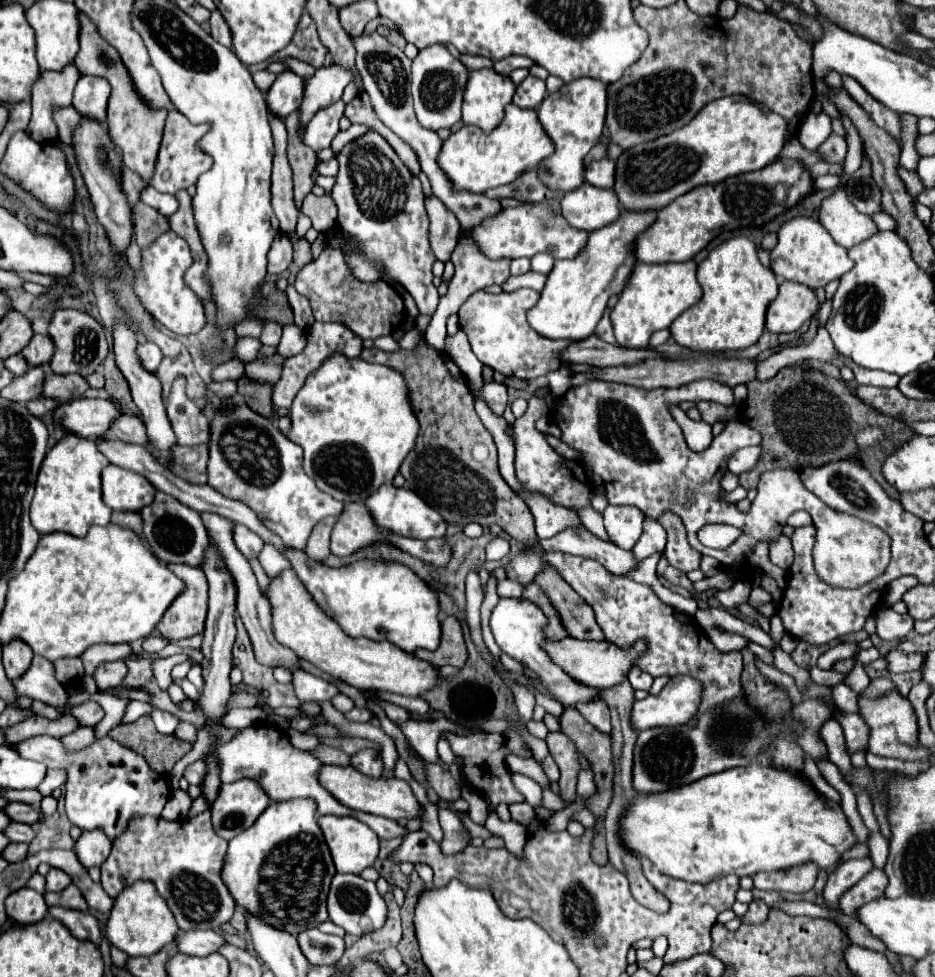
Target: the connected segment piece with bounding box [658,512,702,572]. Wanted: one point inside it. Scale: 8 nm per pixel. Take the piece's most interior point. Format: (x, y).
(680, 554)

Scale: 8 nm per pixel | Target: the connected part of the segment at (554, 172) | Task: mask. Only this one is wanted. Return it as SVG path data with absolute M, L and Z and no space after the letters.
M576 78L564 84L558 92L548 94L538 108L538 118L548 136L552 138L556 152L540 162L538 176L548 184L548 188L568 192L578 188L584 182L584 156L592 146L598 144L598 138L604 128L606 116L606 84L594 78Z

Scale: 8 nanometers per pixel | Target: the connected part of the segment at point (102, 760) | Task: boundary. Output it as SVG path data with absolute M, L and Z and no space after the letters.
M34 736L12 746L20 756L46 764L46 768L66 768L66 814L80 830L102 830L110 840L122 836L134 816L160 816L170 798L164 776L152 772L146 760L134 750L112 738L96 740L80 752L64 752L62 744L52 736Z

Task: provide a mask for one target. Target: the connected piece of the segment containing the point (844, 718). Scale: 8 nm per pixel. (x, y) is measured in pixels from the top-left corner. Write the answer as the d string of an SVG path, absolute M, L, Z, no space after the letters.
M840 714L836 718L840 726L844 728L844 738L846 738L846 752L852 756L854 752L866 750L868 748L868 738L870 738L870 728L864 722L860 714Z

